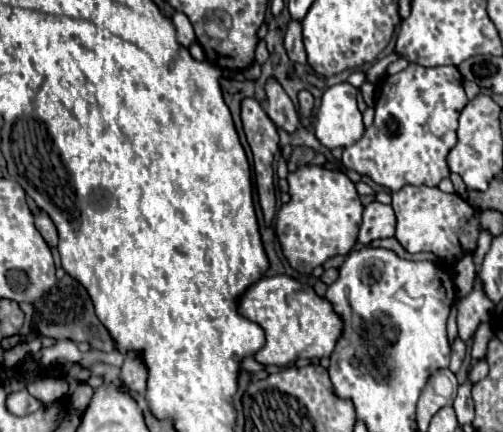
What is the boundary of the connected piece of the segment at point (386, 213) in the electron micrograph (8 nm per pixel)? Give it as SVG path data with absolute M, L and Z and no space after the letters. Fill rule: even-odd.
M371 201L369 205L365 205L359 243L367 245L375 239L393 237L393 233L395 233L395 215L391 205L383 205L379 201Z

